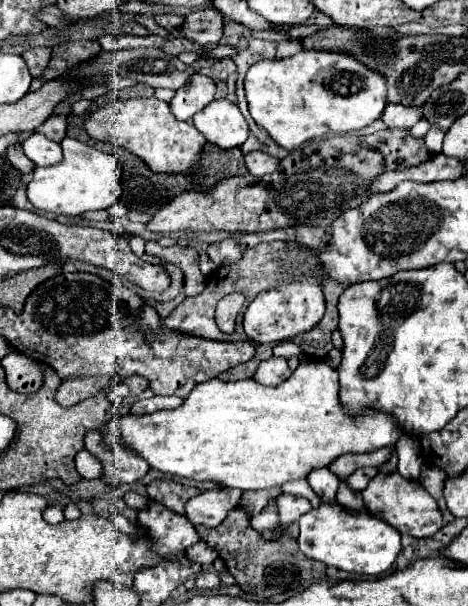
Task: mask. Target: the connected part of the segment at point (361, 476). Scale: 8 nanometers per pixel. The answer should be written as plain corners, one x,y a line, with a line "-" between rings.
362,467
362,469
356,469
356,471
346,479
346,483
348,483
350,487
362,491
362,489
368,485
368,481
370,481
376,473
378,473
378,471
372,469
372,467

